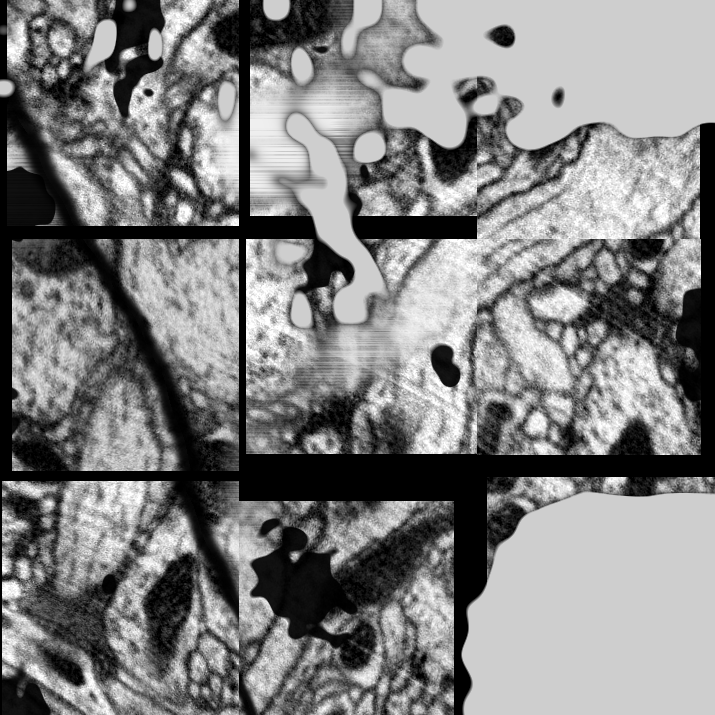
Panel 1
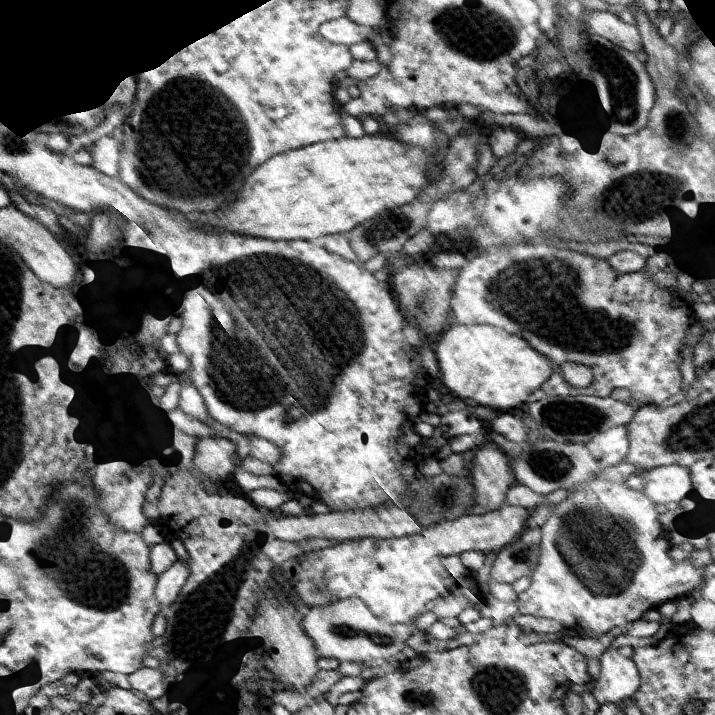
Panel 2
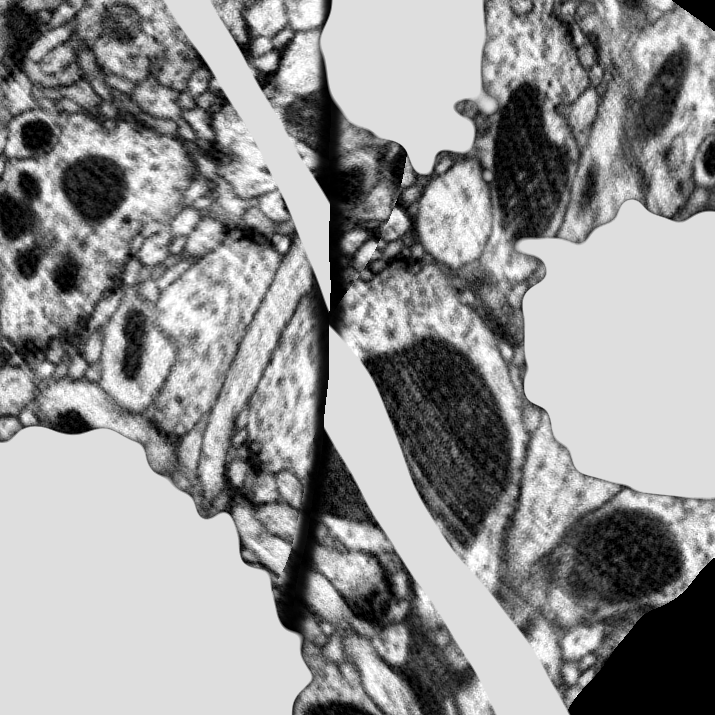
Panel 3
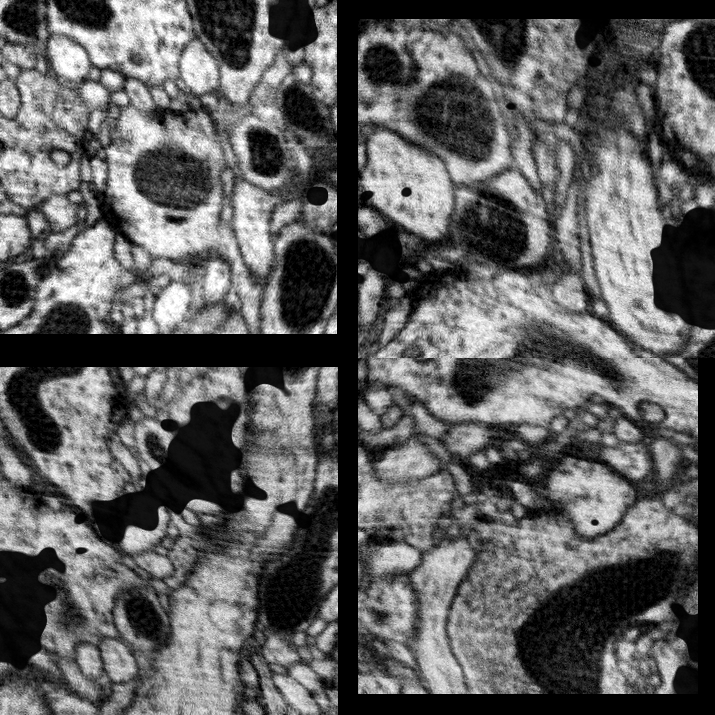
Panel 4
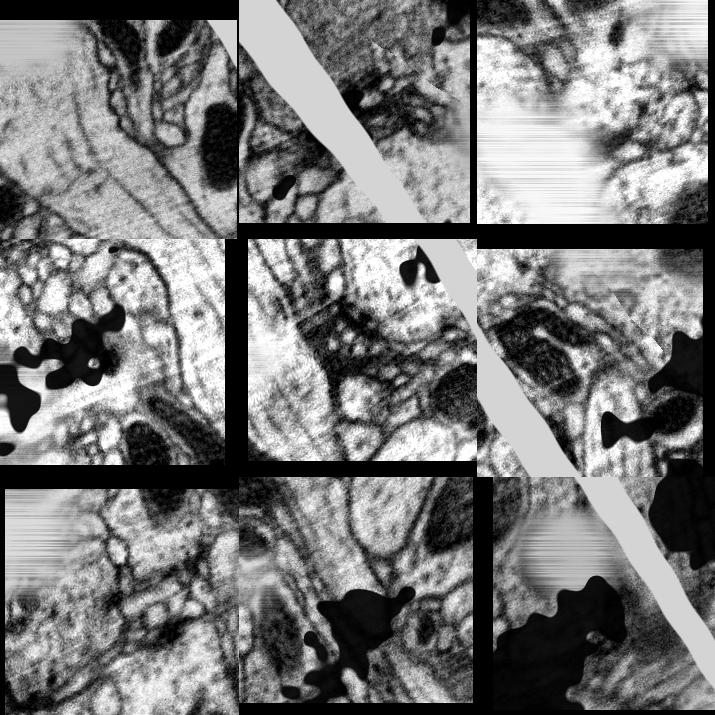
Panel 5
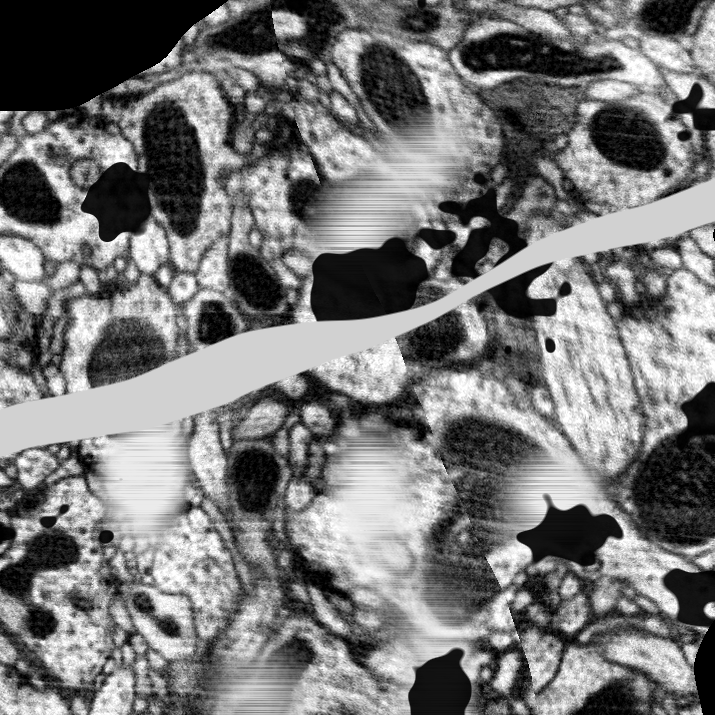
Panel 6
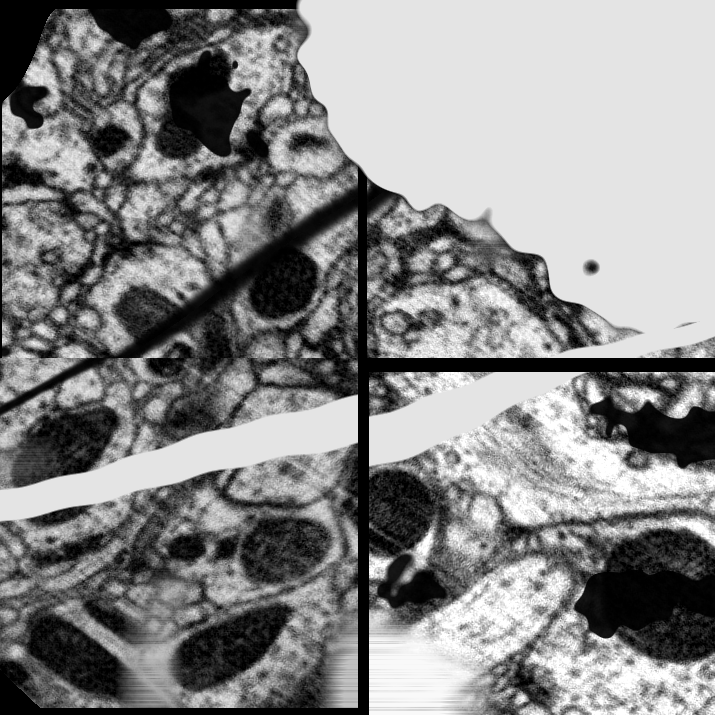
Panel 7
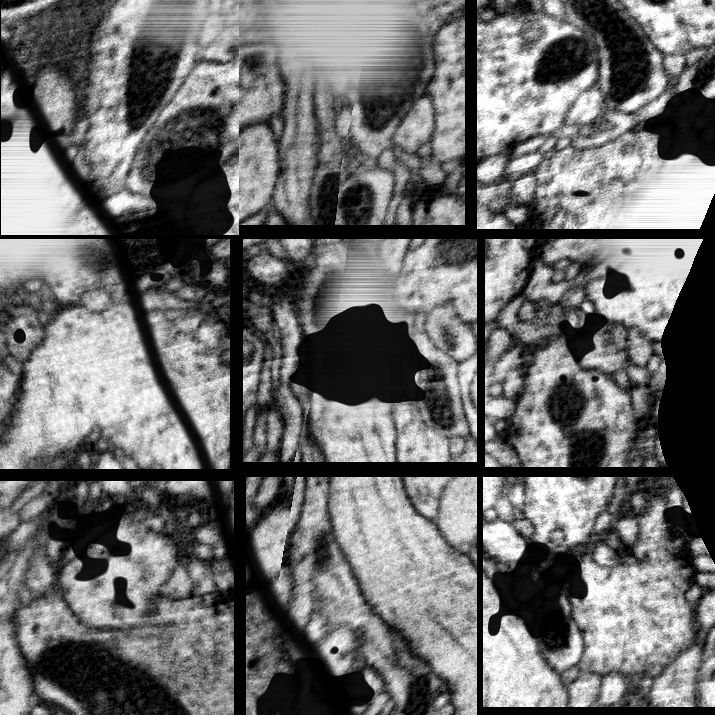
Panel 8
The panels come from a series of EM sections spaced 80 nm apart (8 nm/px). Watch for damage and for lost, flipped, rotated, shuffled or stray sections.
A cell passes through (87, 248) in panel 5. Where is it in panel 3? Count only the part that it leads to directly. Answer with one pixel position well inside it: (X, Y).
(8, 392)

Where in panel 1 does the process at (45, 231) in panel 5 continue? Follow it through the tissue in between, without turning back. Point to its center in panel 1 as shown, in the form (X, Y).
(575, 266)

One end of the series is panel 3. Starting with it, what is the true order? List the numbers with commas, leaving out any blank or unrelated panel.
3, 2, 6, 4, 7, 8, 1, 5

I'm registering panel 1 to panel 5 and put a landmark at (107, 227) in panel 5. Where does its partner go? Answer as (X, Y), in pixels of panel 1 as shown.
(526, 254)

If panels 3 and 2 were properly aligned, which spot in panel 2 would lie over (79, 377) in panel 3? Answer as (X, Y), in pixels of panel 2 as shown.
(328, 672)

